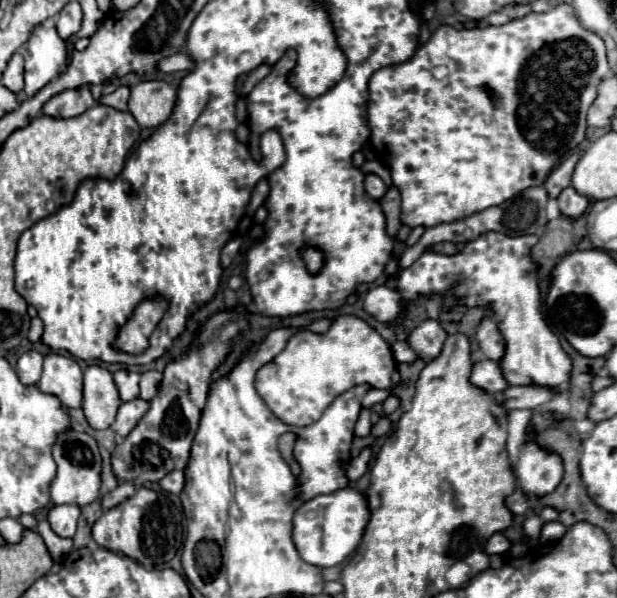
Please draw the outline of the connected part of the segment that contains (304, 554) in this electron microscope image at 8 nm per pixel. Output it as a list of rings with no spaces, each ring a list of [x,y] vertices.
[[[339,489],[329,495],[317,495],[305,501],[293,515],[293,543],[303,561],[317,567],[333,567],[343,563],[361,541],[365,523],[369,521],[367,499],[351,489]]]

